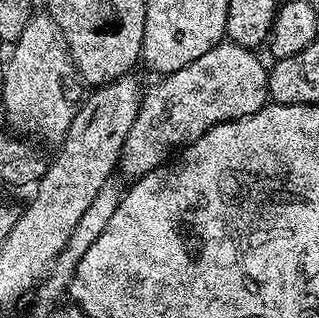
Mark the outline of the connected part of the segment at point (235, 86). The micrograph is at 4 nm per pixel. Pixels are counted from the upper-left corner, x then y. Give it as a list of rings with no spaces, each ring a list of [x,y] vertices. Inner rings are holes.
[[[225,41],[202,53],[198,61],[190,61],[186,69],[157,78],[157,83],[143,92],[138,117],[134,117],[130,133],[126,133],[119,174],[139,177],[155,167],[163,167],[173,152],[198,141],[202,133],[214,129],[214,125],[245,119],[258,113],[258,109],[267,107],[270,102],[269,68],[266,63],[264,67],[263,61],[256,55],[259,54],[251,47]]]

